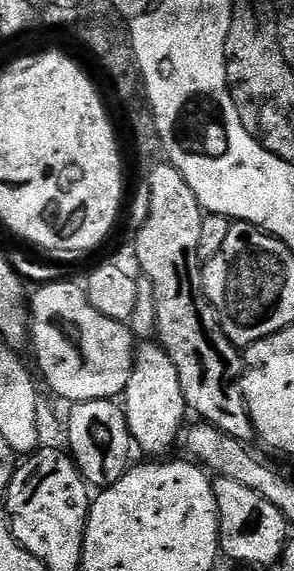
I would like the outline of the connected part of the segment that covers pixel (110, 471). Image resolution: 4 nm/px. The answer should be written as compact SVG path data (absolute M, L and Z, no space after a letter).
M93 399L92 401L73 404L69 410L70 412L66 415L66 439L70 442L68 451L78 466L82 478L94 489L110 487L116 481L120 481L120 477L126 474L132 463L130 460L132 440L123 408L114 399Z

